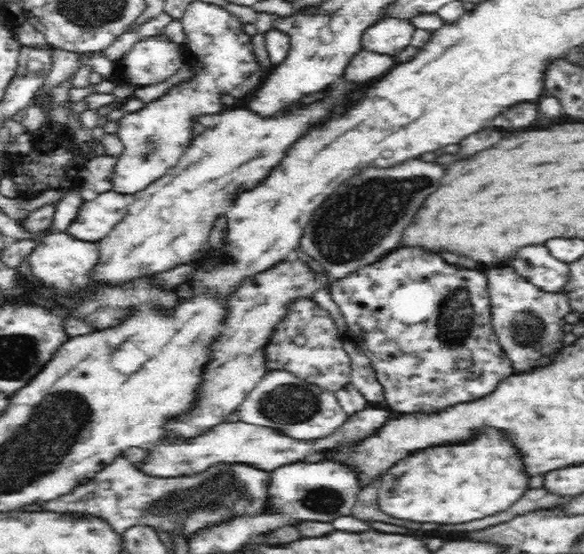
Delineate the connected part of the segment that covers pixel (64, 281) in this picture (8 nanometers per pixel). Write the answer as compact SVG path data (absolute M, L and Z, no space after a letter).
M53 233L47 235L28 256L28 264L34 274L44 286L54 288L58 294L77 292L79 288L89 286L89 272L97 264L99 255L97 246L93 242L73 240L67 233Z

